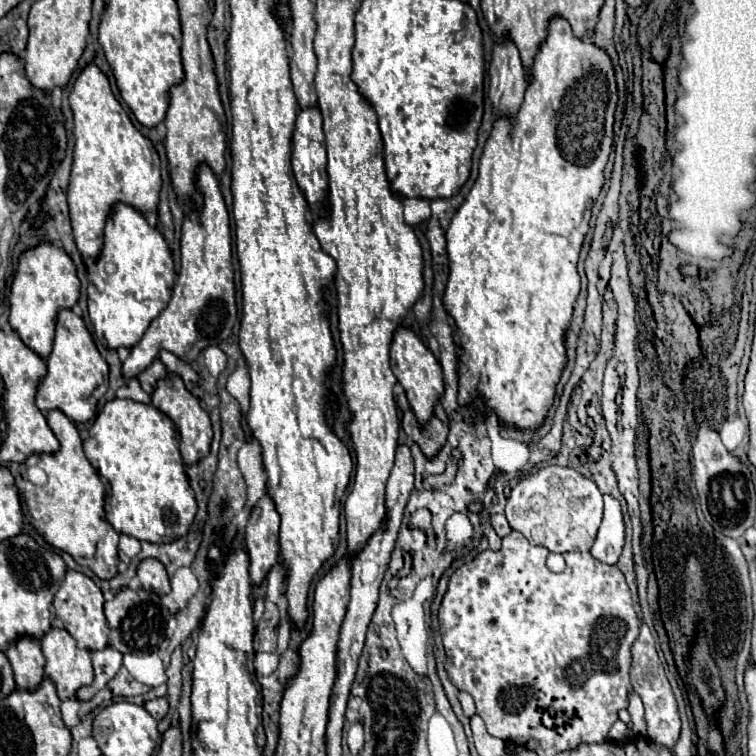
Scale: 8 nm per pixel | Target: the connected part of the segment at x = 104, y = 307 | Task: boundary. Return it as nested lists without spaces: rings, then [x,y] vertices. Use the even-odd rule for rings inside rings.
[[[116,203],[108,215],[106,229],[104,229],[104,247],[96,259],[96,275],[104,281],[102,287],[90,285],[88,287],[88,313],[92,327],[96,331],[98,341],[108,347],[108,349],[118,349],[118,347],[134,347],[144,331],[148,329],[150,321],[160,315],[160,311],[168,305],[168,299],[172,295],[172,285],[174,285],[174,261],[172,253],[166,245],[166,239],[158,229],[154,229],[144,213],[138,209],[126,205],[126,203]]]

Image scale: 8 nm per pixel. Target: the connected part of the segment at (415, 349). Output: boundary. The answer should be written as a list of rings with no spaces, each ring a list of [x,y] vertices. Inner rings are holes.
[[[398,327],[394,331],[392,337],[392,345],[390,345],[390,359],[392,359],[392,371],[398,379],[398,383],[406,389],[408,401],[412,411],[418,417],[418,423],[424,425],[430,415],[432,415],[432,407],[434,403],[440,399],[440,395],[444,393],[444,381],[442,381],[442,367],[438,363],[438,359],[434,357],[434,353],[430,351],[428,345],[424,345],[424,341],[420,339],[420,335],[416,335],[412,329],[408,327]]]

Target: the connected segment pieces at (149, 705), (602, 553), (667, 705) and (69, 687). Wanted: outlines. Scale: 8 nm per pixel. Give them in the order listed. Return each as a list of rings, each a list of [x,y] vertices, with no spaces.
[[[150,699],[150,701],[144,703],[144,709],[146,709],[156,721],[160,721],[160,719],[166,715],[166,711],[168,711],[168,701],[166,701],[166,699]]]
[[[606,495],[604,497],[604,519],[598,529],[596,541],[590,549],[590,553],[608,565],[614,565],[622,553],[624,545],[624,521],[622,521],[622,511],[620,505],[614,497]]]
[[[646,623],[640,627],[640,635],[636,643],[632,645],[632,687],[640,695],[644,709],[646,709],[646,723],[648,723],[648,737],[656,743],[662,745],[670,751],[674,751],[678,739],[680,739],[680,715],[678,715],[678,705],[674,699],[674,693],[670,689],[670,683],[664,675],[664,667],[658,659],[656,647],[654,647],[654,637],[648,629]]]
[[[52,627],[42,639],[42,653],[46,657],[44,671],[54,681],[60,699],[74,697],[82,685],[92,683],[90,651],[78,649],[76,641],[66,629]]]

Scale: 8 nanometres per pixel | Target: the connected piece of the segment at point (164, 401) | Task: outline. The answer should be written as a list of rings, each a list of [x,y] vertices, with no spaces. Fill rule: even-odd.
[[[168,373],[168,377],[160,379],[160,383],[156,385],[154,393],[152,393],[152,405],[156,409],[160,409],[162,413],[166,413],[174,425],[178,427],[180,433],[180,453],[184,457],[184,463],[196,463],[198,459],[206,457],[210,451],[210,441],[212,441],[212,423],[208,417],[208,411],[200,405],[200,401],[186,389],[184,381],[180,379],[180,375],[176,373]]]

